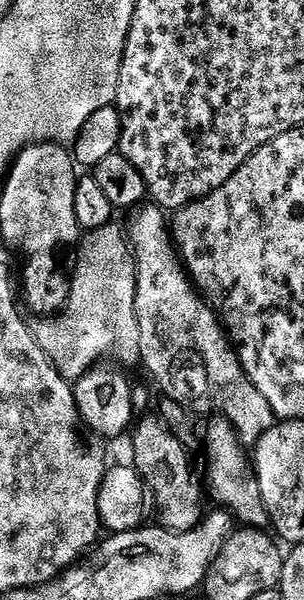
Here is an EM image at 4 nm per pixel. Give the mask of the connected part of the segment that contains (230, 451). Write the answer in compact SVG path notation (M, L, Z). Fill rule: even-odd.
M212 419L208 425L208 481L206 477L206 489L212 497L217 501L217 506L223 507L227 512L235 515L237 518L242 517L245 524L252 527L264 527L269 524L269 515L263 503L262 491L259 490L259 479L256 477L256 470L253 462L250 460L249 454L246 452L245 446L240 440L240 436L236 434L230 422L223 419Z

